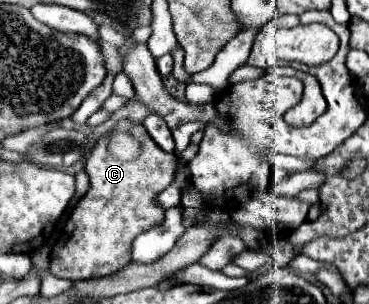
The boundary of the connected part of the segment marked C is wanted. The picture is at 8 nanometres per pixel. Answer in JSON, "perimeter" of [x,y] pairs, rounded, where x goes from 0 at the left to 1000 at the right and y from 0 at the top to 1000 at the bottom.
{"perimeter":[[[350,391],[322,398],[295,438],[295,457],[285,454],[287,447],[274,451],[230,516],[230,569],[241,576],[247,615],[230,635],[230,648],[220,648],[214,668],[198,681],[171,750],[168,763],[192,763],[192,773],[171,796],[157,796],[138,826],[133,891],[165,918],[187,924],[257,918],[306,905],[312,891],[328,891],[328,878],[339,885],[350,865],[355,793],[377,766],[404,760],[442,734],[442,688],[420,668],[420,648],[469,602],[480,563],[480,516],[469,503],[447,503],[442,490],[431,490],[393,431],[393,418]]]}

